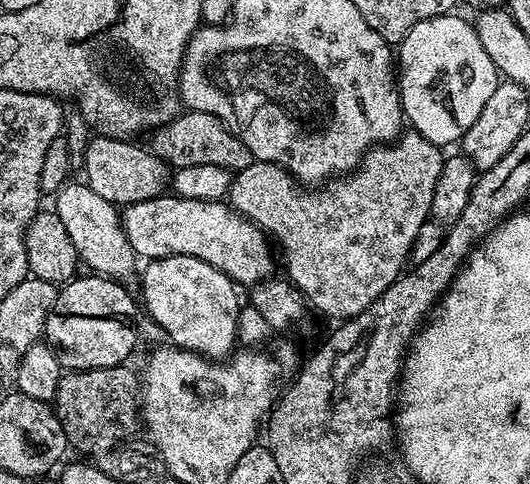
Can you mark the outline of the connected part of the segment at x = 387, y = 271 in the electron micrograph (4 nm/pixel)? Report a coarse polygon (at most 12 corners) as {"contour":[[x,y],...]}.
{"contour":[[403,131],[321,186],[255,160],[228,203],[334,322],[398,281],[444,159]]}

